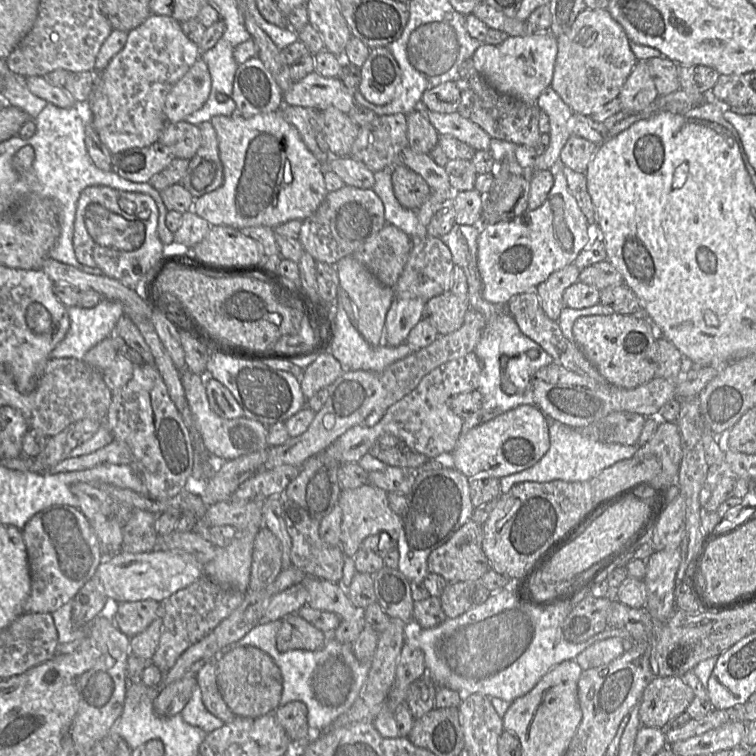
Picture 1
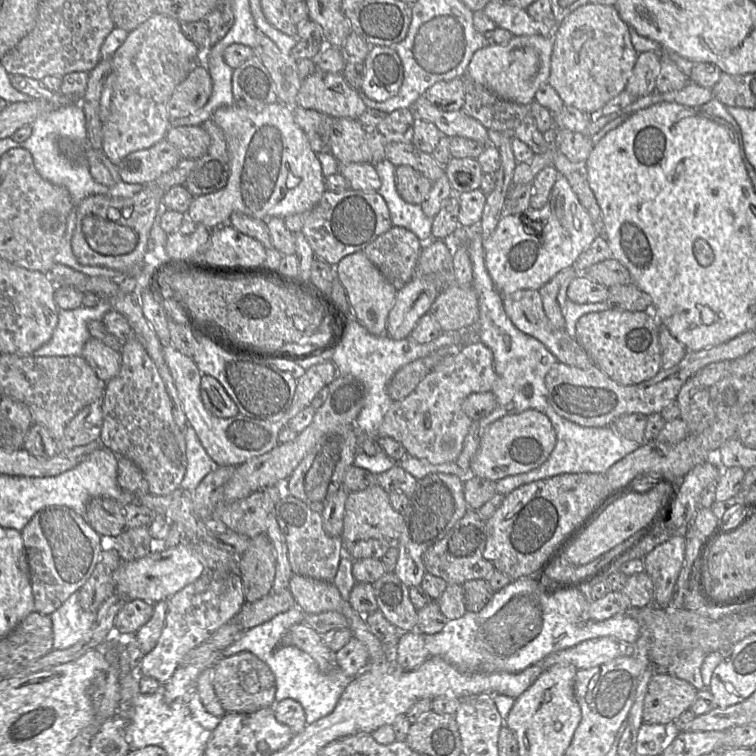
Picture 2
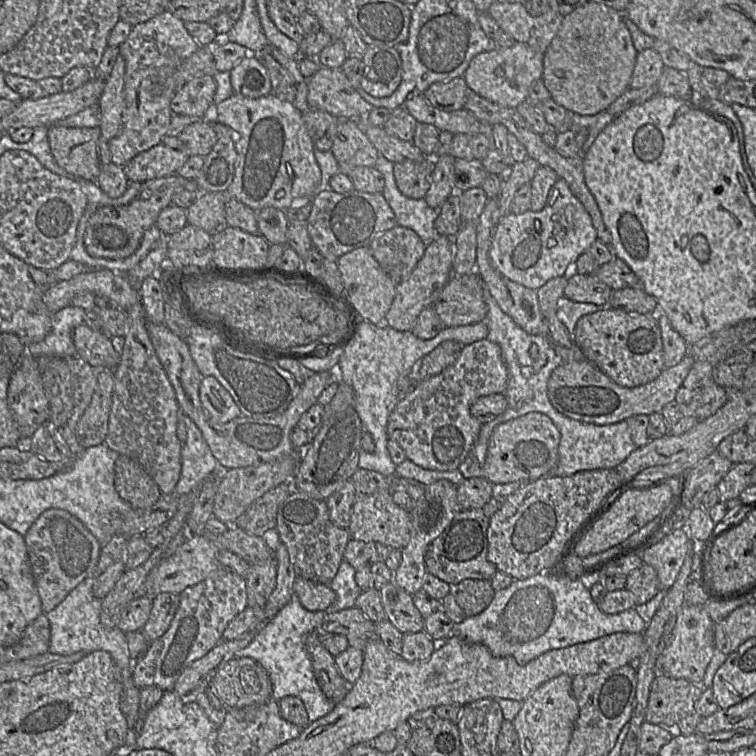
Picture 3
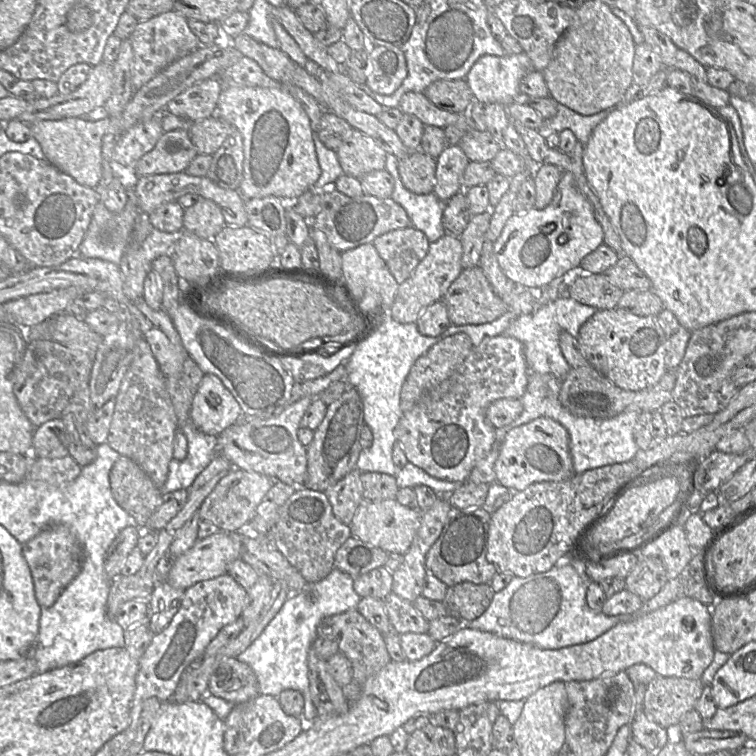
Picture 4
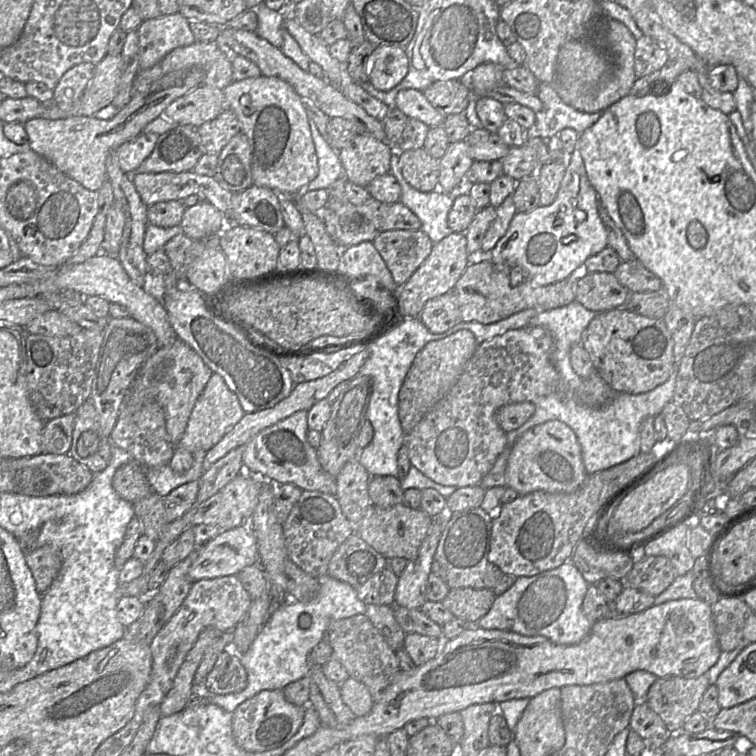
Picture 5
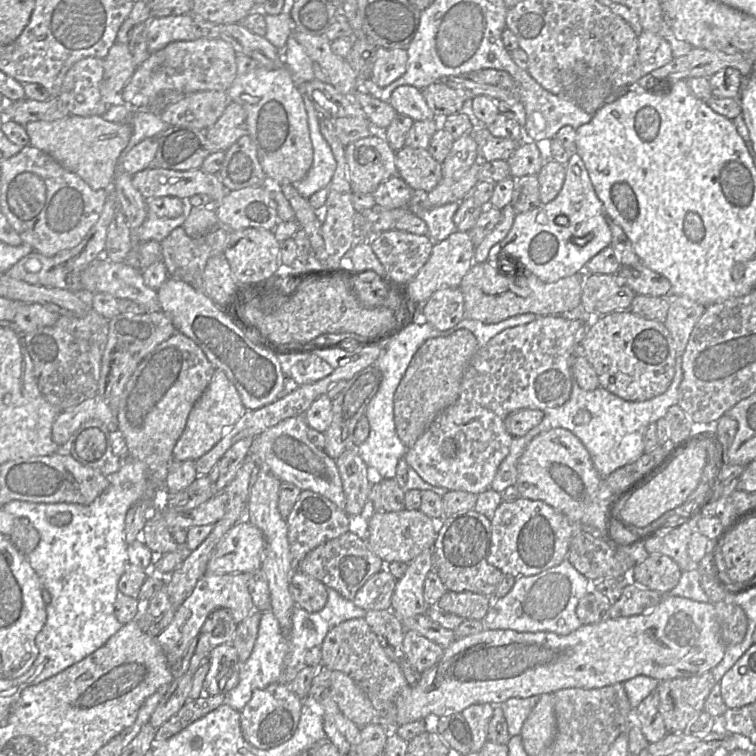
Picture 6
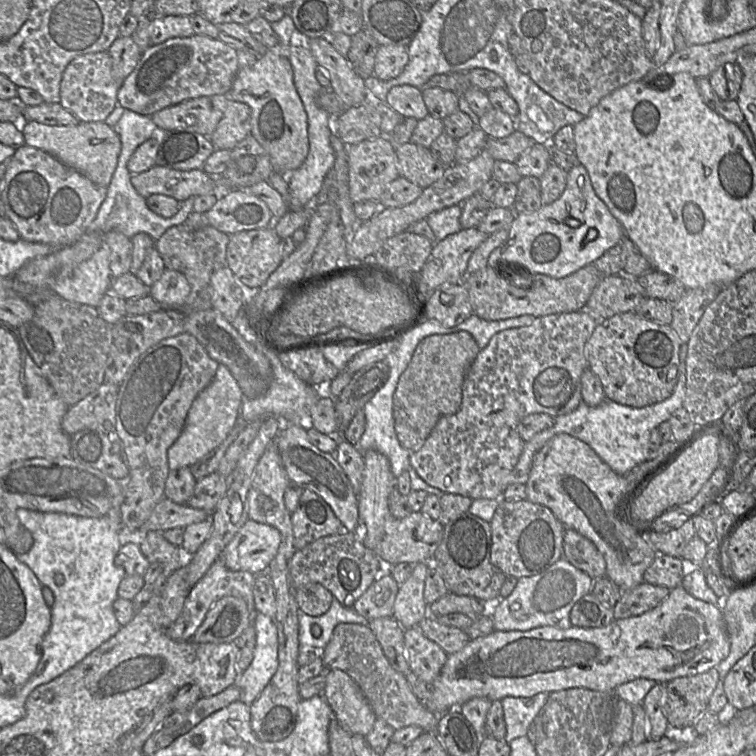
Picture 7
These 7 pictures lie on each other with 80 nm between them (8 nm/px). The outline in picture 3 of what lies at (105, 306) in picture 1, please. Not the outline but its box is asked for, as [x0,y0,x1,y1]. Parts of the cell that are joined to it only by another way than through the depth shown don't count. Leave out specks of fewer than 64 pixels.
[25,306,85,356]

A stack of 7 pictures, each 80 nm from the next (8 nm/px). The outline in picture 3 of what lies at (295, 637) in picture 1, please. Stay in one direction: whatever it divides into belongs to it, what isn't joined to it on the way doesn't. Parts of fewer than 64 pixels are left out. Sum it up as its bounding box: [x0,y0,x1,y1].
[305,632,349,703]

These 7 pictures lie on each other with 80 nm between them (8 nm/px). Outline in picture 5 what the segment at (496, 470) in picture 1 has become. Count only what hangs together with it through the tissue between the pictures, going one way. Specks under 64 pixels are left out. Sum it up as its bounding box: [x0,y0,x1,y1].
[505,420,587,495]

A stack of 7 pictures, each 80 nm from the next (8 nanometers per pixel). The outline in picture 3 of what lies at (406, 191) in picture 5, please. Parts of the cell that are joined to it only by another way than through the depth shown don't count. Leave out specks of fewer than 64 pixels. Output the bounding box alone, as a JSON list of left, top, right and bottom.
[375,153,440,245]

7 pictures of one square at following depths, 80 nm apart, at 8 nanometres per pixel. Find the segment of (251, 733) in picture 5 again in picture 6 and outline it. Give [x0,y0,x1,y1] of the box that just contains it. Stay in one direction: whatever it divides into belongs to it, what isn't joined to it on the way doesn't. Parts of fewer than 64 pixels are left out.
[240,662,303,750]

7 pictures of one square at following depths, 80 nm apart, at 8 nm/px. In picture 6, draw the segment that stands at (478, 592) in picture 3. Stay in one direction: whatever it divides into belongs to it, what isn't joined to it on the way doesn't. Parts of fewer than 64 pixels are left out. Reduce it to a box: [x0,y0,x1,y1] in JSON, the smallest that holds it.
[436,591,491,620]

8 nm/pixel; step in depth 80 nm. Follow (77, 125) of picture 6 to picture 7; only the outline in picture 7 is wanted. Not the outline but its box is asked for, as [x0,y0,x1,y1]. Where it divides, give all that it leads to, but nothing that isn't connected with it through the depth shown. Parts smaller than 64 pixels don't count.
[20,121,121,187]

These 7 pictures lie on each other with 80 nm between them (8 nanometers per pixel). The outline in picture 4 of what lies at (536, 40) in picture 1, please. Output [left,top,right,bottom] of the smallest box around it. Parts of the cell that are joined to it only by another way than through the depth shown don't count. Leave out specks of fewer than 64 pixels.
[465,51,535,106]

